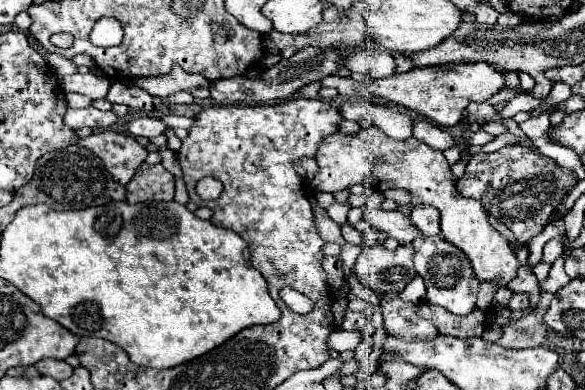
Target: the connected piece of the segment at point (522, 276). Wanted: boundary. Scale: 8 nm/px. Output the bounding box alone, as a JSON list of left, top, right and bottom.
[507,264,541,312]

